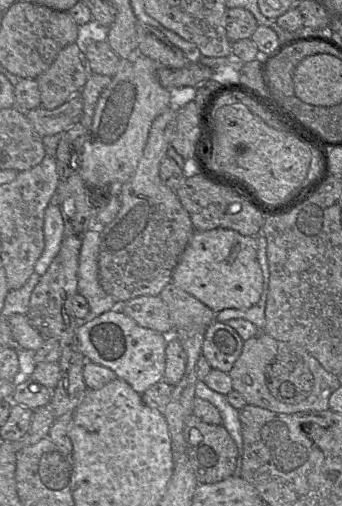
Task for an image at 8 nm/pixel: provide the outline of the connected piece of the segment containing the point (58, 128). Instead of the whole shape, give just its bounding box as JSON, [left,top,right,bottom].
[25,92,83,137]

